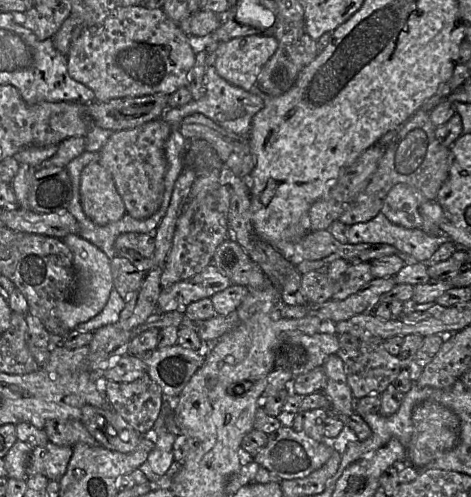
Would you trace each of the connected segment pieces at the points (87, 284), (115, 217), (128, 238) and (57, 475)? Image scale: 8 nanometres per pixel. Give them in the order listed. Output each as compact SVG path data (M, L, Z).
M68 234L62 240L73 254L76 285L71 298L53 308L53 316L58 318L68 330L73 330L78 324L95 317L105 307L110 293L114 289L111 259L100 248L79 234Z
M88 164L81 172L80 201L87 217L98 225L120 220L126 214L110 173L100 164Z
M155 231L123 233L116 238L114 250L116 256L128 259L138 270L147 272L154 265Z
M51 442L33 447L27 462L28 476L42 474L50 481L59 481L67 470L73 447L57 446Z

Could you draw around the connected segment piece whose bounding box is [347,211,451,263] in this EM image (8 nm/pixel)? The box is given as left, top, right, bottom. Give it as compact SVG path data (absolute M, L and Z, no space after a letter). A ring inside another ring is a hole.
M383 213L368 222L349 226L349 244L383 243L392 245L403 254L404 261L430 263L432 255L450 237L444 233L429 235L422 229L408 229L392 223Z

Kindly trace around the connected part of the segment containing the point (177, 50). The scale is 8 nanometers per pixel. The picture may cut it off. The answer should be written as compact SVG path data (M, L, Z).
M134 5L116 8L101 23L85 27L72 42L66 57L69 75L90 88L97 101L108 102L156 93L170 95L181 87L187 87L195 64L195 53L194 40L186 35L162 8L149 9L144 5Z

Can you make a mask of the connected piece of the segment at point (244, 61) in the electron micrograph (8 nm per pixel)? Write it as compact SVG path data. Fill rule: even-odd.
M249 35L222 42L215 51L216 71L232 85L251 91L277 46L274 36L264 35Z

